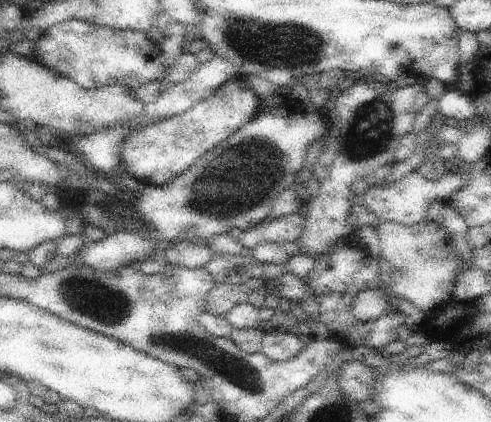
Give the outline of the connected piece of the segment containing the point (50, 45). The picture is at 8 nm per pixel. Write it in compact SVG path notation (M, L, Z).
M82 19L49 26L36 41L35 59L50 70L63 74L87 89L123 84L129 90L166 77L167 66L161 53L142 31L113 29Z

